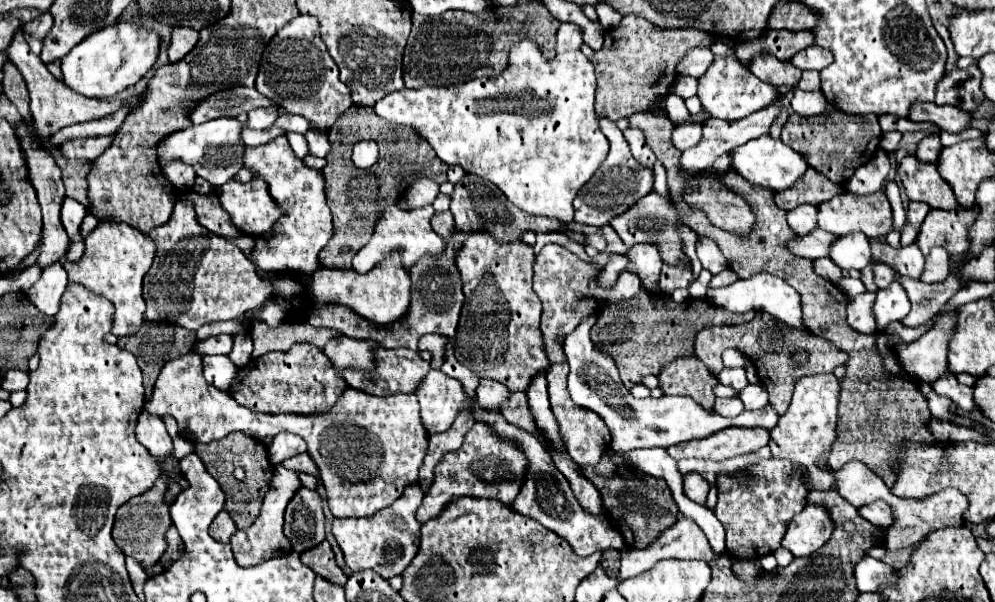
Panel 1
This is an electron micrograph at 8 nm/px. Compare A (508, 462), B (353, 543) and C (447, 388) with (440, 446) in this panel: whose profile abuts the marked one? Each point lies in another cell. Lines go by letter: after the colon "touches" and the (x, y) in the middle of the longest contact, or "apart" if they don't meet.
A: touches (446, 454)
B: touches (420, 487)
C: touches (451, 423)

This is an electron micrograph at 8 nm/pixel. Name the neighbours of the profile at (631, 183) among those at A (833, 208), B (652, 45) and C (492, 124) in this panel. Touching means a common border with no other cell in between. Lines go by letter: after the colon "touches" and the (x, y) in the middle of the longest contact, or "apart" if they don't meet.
A: apart
B: touches (607, 117)
C: touches (602, 162)

